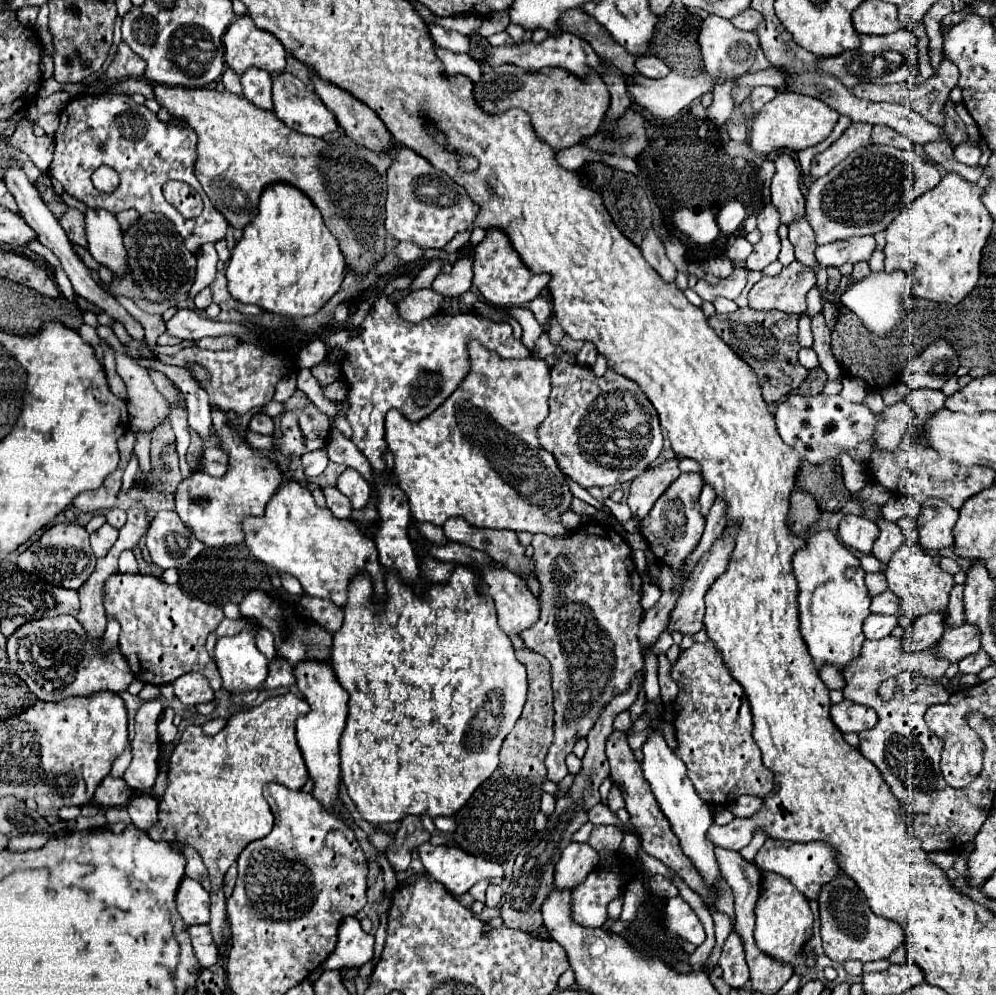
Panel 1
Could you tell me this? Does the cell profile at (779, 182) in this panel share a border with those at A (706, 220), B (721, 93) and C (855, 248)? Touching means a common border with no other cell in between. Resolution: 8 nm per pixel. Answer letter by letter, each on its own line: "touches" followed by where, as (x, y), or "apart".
A: apart
B: apart
C: apart

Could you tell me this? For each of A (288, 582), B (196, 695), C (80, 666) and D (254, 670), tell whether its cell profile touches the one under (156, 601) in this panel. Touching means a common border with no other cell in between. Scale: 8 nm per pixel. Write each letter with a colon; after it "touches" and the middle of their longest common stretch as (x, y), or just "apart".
A: apart
B: touches (199, 673)
C: touches (126, 660)
D: touches (219, 672)

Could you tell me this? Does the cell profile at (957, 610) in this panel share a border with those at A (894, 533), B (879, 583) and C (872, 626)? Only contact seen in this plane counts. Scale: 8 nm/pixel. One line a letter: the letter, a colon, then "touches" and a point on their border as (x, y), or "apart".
A: apart
B: apart
C: apart

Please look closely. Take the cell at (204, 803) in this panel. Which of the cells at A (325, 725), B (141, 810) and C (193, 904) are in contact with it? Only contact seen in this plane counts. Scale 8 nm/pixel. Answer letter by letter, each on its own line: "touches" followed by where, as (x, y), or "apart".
A: touches (296, 737)
B: touches (157, 817)
C: touches (210, 904)

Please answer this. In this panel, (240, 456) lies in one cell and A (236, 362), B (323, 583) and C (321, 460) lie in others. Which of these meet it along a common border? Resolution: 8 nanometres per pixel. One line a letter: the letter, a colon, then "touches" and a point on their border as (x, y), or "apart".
A: touches (220, 408)
B: touches (258, 515)
C: apart

